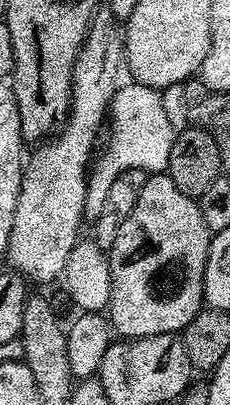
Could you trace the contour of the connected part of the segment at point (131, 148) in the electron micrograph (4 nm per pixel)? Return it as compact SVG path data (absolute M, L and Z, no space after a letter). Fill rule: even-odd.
M131 80L121 83L114 92L108 120L109 126L111 122L112 124L106 148L102 154L100 152L97 155L87 175L83 210L83 219L87 223L103 214L108 196L124 172L140 169L148 174L163 173L168 167L170 152L177 135L176 129L165 116L161 91Z

